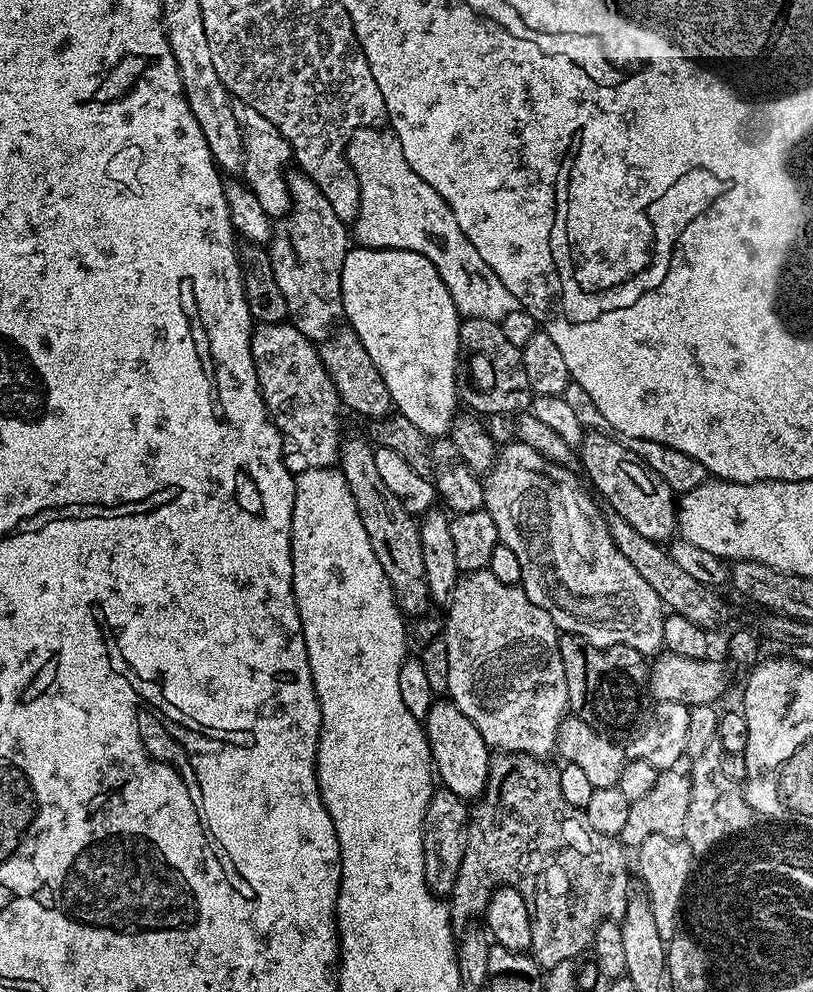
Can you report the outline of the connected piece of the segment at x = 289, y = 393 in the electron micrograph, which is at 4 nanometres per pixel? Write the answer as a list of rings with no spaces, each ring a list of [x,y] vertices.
[[[291,323],[260,324],[252,337],[252,360],[256,364],[256,377],[262,385],[264,405],[268,407],[273,424],[280,429],[281,437],[304,455],[303,463],[307,467],[333,467],[337,463],[342,443],[340,428],[336,425],[338,397],[335,391],[330,390],[329,381],[322,375],[317,345],[305,338],[298,329],[293,328]]]

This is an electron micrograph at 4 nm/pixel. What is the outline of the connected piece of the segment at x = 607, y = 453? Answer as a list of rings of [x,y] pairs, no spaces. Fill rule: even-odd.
[[[589,431],[580,443],[578,460],[581,465],[584,463],[584,472],[588,475],[589,482],[604,495],[600,495],[603,503],[611,511],[626,518],[626,522],[630,522],[630,526],[634,526],[634,530],[638,530],[642,538],[650,538],[657,542],[671,541],[678,528],[678,504],[672,488],[660,479],[627,443],[619,444],[615,435],[607,435]]]

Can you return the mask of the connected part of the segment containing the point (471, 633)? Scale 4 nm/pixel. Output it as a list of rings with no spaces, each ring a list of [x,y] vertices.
[[[487,570],[461,575],[456,581],[446,611],[448,611],[448,621],[444,624],[442,639],[446,642],[446,654],[449,658],[449,686],[446,692],[452,703],[458,706],[458,710],[462,710],[462,714],[466,714],[466,718],[470,718],[470,722],[474,722],[478,734],[482,734],[482,738],[488,743],[489,749],[499,750],[501,753],[520,752],[524,756],[537,758],[547,757],[547,752],[551,753],[556,747],[556,731],[561,720],[569,711],[566,670],[562,666],[558,629],[548,611],[542,606],[534,606],[534,602],[530,602],[524,593],[523,587],[498,582],[498,578],[494,578],[494,574]]]

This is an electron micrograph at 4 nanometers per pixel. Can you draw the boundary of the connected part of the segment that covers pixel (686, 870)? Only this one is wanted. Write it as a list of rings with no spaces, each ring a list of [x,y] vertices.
[[[653,834],[642,842],[634,852],[634,868],[640,871],[640,880],[643,891],[648,893],[650,910],[654,914],[654,923],[658,926],[658,934],[662,934],[665,942],[671,942],[674,938],[680,918],[680,904],[684,900],[684,891],[688,885],[688,879],[692,877],[692,858],[690,846],[684,839],[675,840],[666,838],[666,834]]]

